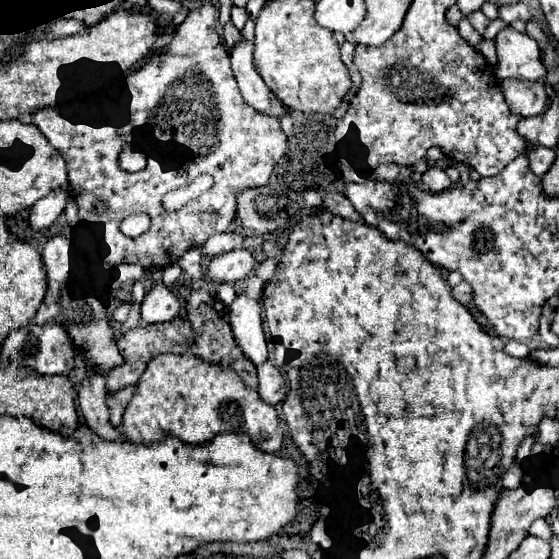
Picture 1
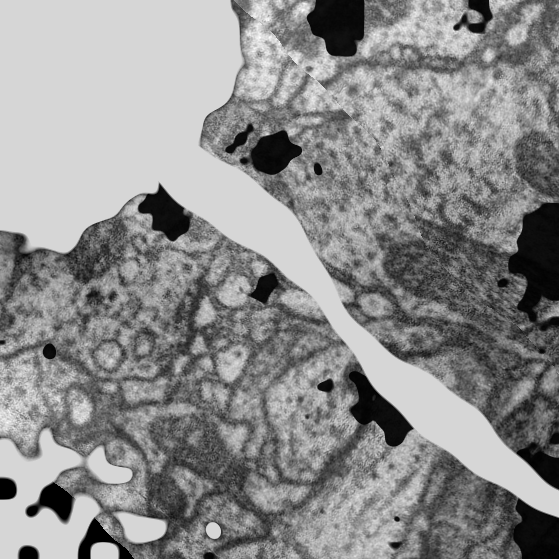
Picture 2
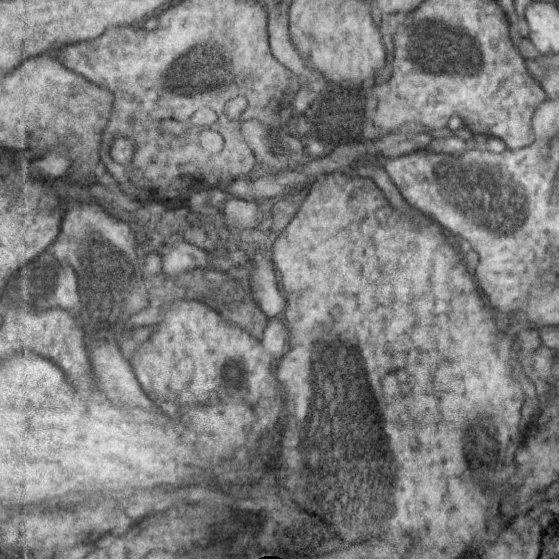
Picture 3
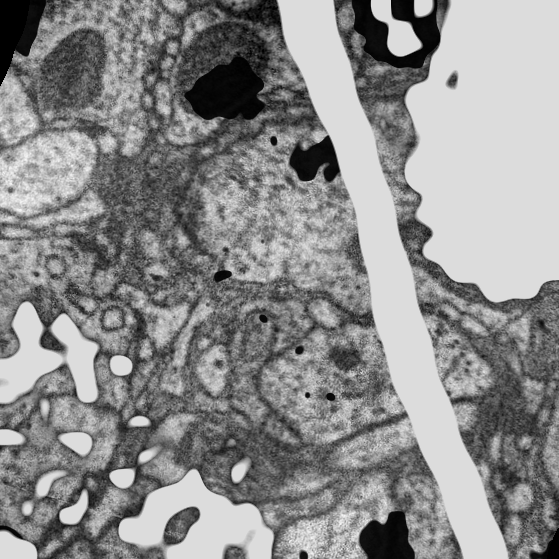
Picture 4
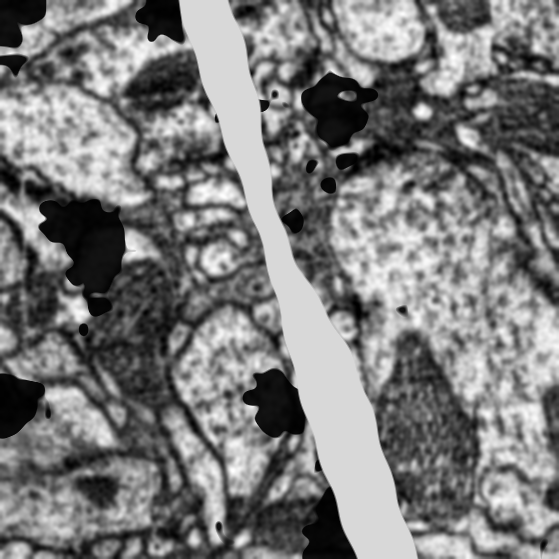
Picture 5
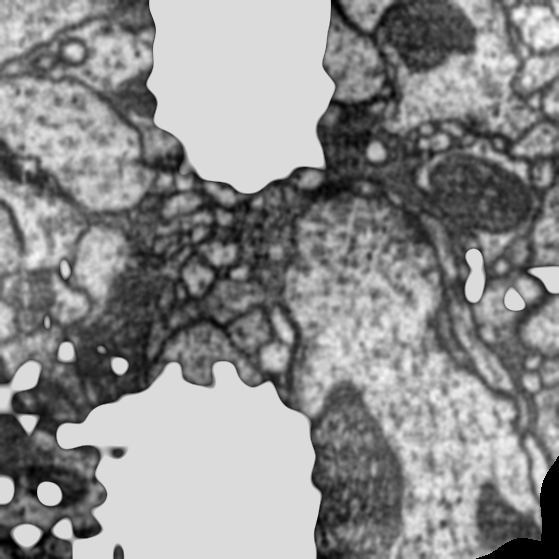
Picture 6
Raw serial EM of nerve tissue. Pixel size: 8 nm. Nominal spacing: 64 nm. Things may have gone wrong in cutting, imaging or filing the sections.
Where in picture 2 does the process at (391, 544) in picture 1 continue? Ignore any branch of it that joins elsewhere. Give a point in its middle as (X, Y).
(461, 200)

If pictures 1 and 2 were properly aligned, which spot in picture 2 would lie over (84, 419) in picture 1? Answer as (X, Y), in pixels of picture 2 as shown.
(254, 507)

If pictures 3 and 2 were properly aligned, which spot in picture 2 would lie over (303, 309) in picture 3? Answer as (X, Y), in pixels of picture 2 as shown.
(367, 267)

